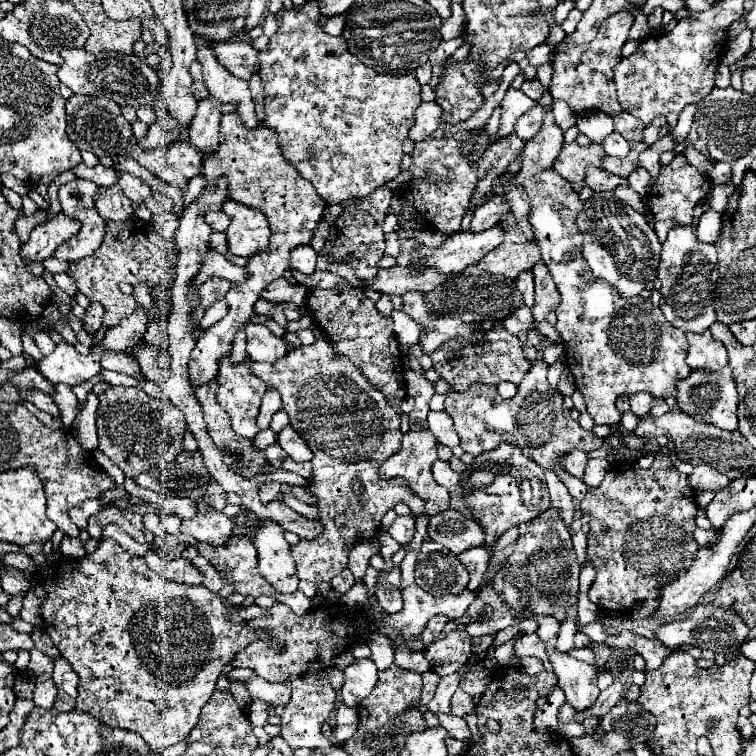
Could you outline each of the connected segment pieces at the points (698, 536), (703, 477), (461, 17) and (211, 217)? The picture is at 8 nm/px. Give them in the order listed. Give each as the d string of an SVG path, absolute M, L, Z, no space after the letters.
M697 528L693 532L693 536L695 536L695 540L697 540L699 546L707 546L707 544L713 544L717 540L717 530L715 528L711 528L711 530L699 530Z
M697 466L691 474L689 474L689 482L693 488L701 488L701 490L713 490L713 492L719 492L727 486L731 486L731 480L721 474L719 470L715 468L709 468L709 466Z
M453 2L451 16L442 23L440 32L442 40L450 40L460 36L465 28L465 13L461 3Z
M221 210L219 212L207 212L207 214L203 214L203 218L211 226L211 230L215 230L215 232L225 232L229 226L229 218Z

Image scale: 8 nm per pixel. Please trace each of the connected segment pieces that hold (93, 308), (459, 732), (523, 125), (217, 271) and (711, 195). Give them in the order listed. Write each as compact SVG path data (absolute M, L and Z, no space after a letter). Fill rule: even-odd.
M91 304L87 310L85 310L85 316L83 316L83 322L85 322L85 330L89 334L97 332L101 328L101 322L103 322L103 314L105 314L105 308L101 304Z
M437 714L439 718L439 724L447 730L447 734L451 738L457 738L457 740L465 740L471 736L471 730L467 726L467 722L463 718L457 718L453 714Z
M537 102L527 114L523 114L517 120L515 134L519 134L519 138L523 140L531 140L539 132L539 126L543 126L543 114L545 114L545 108Z
M211 250L209 252L209 260L205 260L201 272L195 276L195 284L201 284L211 276L223 276L223 278L229 278L231 282L239 282L239 280L245 280L247 274L245 274L243 268L233 266L231 262L225 260L225 256L221 256L215 250Z
M727 184L713 186L707 196L709 198L710 207L713 210L717 210L718 213L723 214L723 210L726 210L727 198L729 198L731 192L733 192L733 188L727 186Z

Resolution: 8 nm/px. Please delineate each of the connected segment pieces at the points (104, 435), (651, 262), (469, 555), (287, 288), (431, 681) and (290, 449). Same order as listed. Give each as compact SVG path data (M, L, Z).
M111 386L99 396L97 408L97 434L99 450L123 470L127 478L135 478L141 472L175 460L183 452L183 434L185 434L183 412L173 404L163 404L143 390Z
M597 190L587 202L595 202L595 230L587 230L587 240L583 240L583 260L589 264L595 278L601 278L617 288L619 294L631 298L641 294L649 280L657 278L661 242L653 228L647 224L645 216L633 210L629 204L621 202L615 192Z
M471 548L471 550L465 550L459 554L459 560L461 564L469 570L471 574L471 580L469 580L469 590L475 592L477 586L485 580L485 574L487 574L487 568L489 568L489 550L487 548Z
M287 278L273 280L269 284L269 288L265 288L265 292L267 290L269 290L269 302L291 302L297 306L301 306L305 302L305 294L307 294L307 288L303 288L297 282L293 284Z
M423 672L423 692L421 692L421 704L427 704L433 694L435 694L435 688L439 684L439 676L435 672Z
M287 426L287 428L283 428L283 430L279 432L277 442L279 442L281 448L283 448L293 460L297 460L297 462L307 462L307 460L313 458L313 452L307 448L307 444L299 438L299 434L297 434L291 426Z

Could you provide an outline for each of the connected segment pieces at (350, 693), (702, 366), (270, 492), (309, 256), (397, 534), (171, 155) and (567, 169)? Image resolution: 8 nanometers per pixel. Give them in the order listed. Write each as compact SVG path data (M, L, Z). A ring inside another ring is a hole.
M361 658L343 670L345 682L341 686L341 698L349 708L357 708L359 702L369 696L377 684L377 666L371 658Z
M705 330L701 334L687 332L687 364L693 370L705 370L705 372L717 372L727 366L727 350L721 342L713 340L711 332Z
M267 482L267 484L263 484L261 488L259 488L259 498L263 500L263 502L271 502L271 500L275 500L277 496L279 496L279 482Z
M299 244L295 246L295 250L291 250L291 268L309 274L315 272L315 264L317 264L317 252L311 246Z
M397 516L393 526L389 528L389 534L399 542L399 544L407 544L413 540L415 534L415 518L413 516Z
M177 140L167 148L167 160L171 166L181 170L187 178L193 178L201 170L201 154L195 150L195 146L189 144L189 140Z
M565 142L563 150L559 152L559 158L555 158L553 162L553 170L557 174L563 174L567 182L581 182L585 178L585 168L589 164L599 166L603 154L605 154L603 148L595 144L581 146L577 142L571 142L571 144Z

